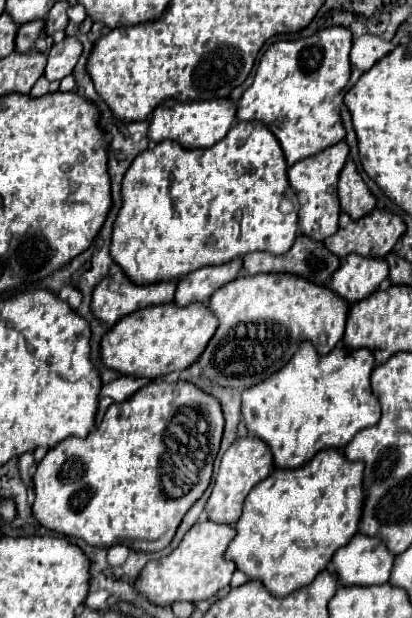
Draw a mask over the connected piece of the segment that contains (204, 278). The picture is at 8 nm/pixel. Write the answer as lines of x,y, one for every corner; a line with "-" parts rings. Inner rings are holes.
240,260
226,262
222,266
204,266
202,270
194,270
194,274
186,274
178,286
174,304
188,306
192,302
208,302
208,298
224,284
234,280
240,274

